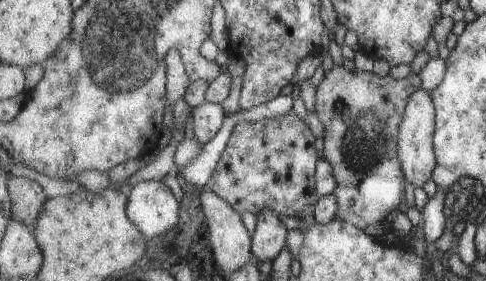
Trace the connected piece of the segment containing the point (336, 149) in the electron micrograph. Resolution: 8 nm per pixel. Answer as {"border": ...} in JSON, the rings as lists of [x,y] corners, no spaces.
{"border":[[[336,65],[332,67],[327,73],[325,73],[323,80],[317,86],[317,106],[316,112],[318,118],[324,125],[324,157],[331,161],[331,166],[335,169],[338,185],[334,189],[333,193],[336,194],[339,210],[335,216],[335,219],[347,221],[348,223],[354,224],[356,227],[362,230],[369,231],[374,230],[376,225],[379,226],[381,222],[384,222],[386,217],[398,209],[398,205],[404,201],[404,193],[406,193],[406,176],[402,167],[402,162],[398,151],[398,138],[399,138],[399,127],[401,126],[408,102],[413,93],[416,93],[422,88],[423,81],[420,74],[411,72],[408,76],[401,80],[396,80],[394,77],[386,76],[380,77],[372,72],[358,72],[354,70],[346,70],[344,65]]]}

